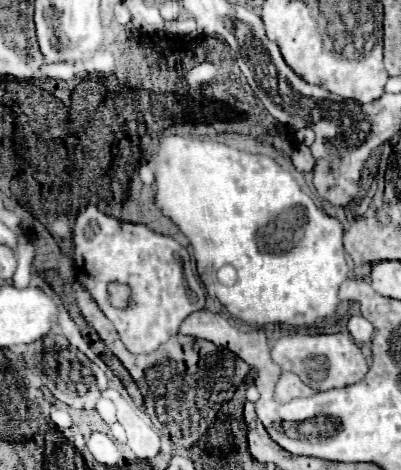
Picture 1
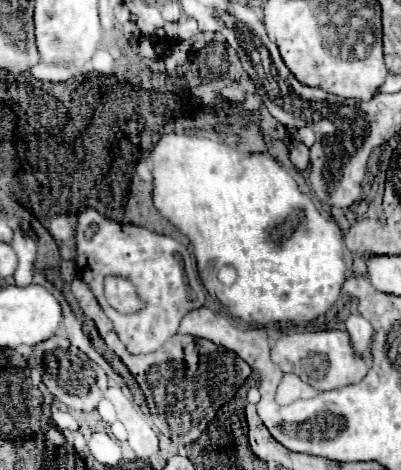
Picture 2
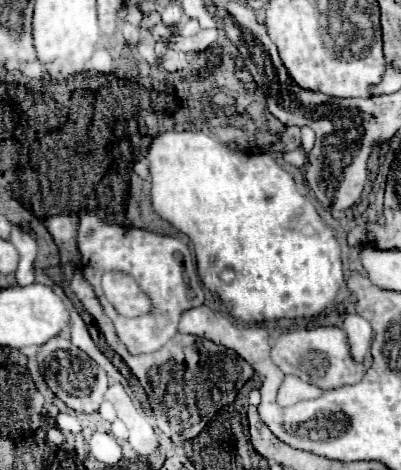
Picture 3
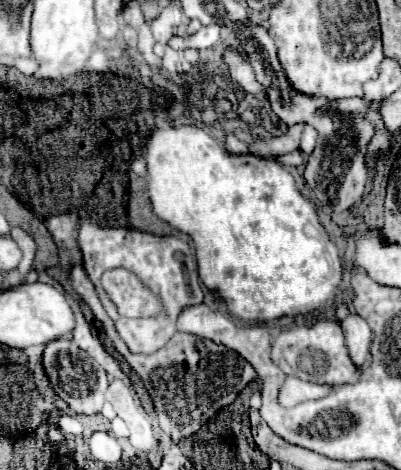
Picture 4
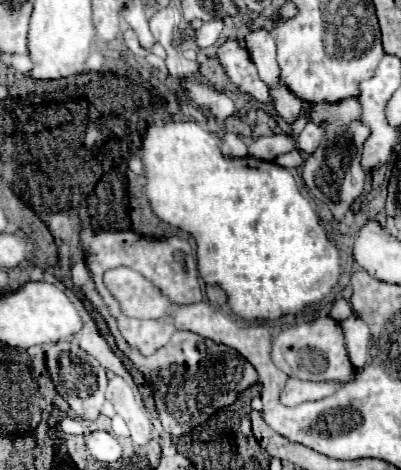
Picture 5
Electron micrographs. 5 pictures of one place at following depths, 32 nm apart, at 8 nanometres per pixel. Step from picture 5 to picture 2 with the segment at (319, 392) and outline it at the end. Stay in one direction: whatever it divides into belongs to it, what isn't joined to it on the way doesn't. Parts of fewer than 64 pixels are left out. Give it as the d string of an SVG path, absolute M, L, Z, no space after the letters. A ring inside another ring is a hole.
M284 374L276 390L276 398L280 404L290 404L292 400L298 400L298 398L312 398L316 394L318 390L312 388L310 384L304 384L296 374Z

